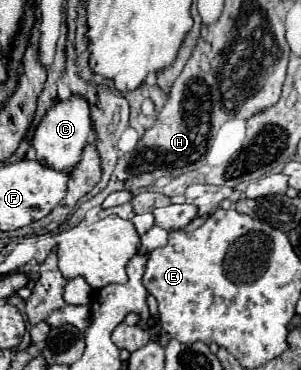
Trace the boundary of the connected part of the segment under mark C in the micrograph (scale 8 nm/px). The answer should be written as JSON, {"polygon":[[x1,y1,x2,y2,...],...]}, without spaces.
{"polygon":[[72,96,70,100,56,102,36,126,32,138,32,146,36,148,36,158,54,170,72,170,82,158,82,150,92,130,94,128,90,120,90,104,86,102,86,98]]}

